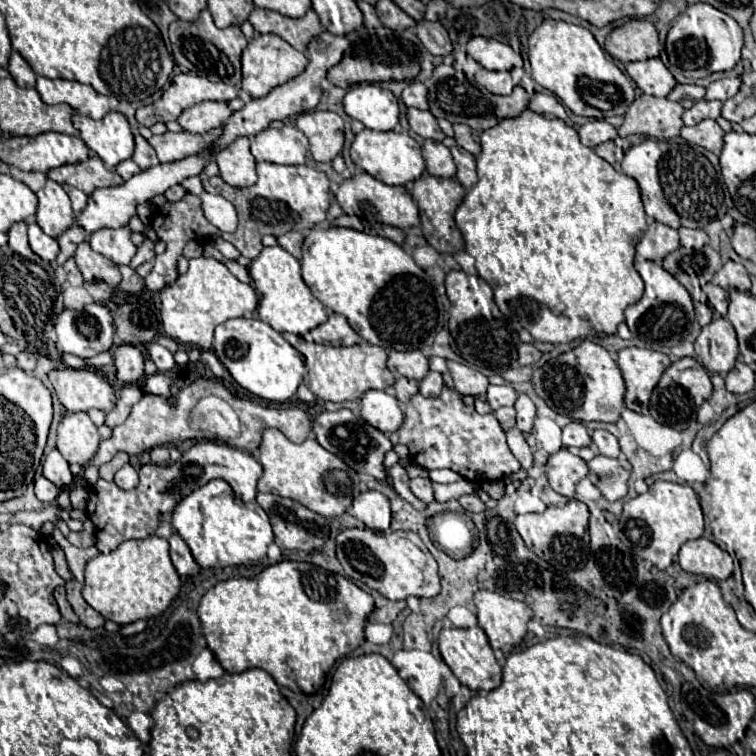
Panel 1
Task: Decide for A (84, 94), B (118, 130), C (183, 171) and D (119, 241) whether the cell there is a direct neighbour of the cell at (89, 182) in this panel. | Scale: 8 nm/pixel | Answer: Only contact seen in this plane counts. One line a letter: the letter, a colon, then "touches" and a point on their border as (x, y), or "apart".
A: apart
B: touches (102, 161)
C: touches (106, 186)
D: apart

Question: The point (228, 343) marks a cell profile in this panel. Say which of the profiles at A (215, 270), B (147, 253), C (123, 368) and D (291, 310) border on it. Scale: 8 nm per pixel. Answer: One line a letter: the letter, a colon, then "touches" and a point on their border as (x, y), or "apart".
A: touches (219, 324)
B: apart
C: apart
D: touches (270, 326)

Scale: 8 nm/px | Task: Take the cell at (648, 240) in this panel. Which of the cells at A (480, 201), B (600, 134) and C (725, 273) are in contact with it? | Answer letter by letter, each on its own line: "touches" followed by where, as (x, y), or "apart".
A: touches (640, 238)
B: apart
C: apart

